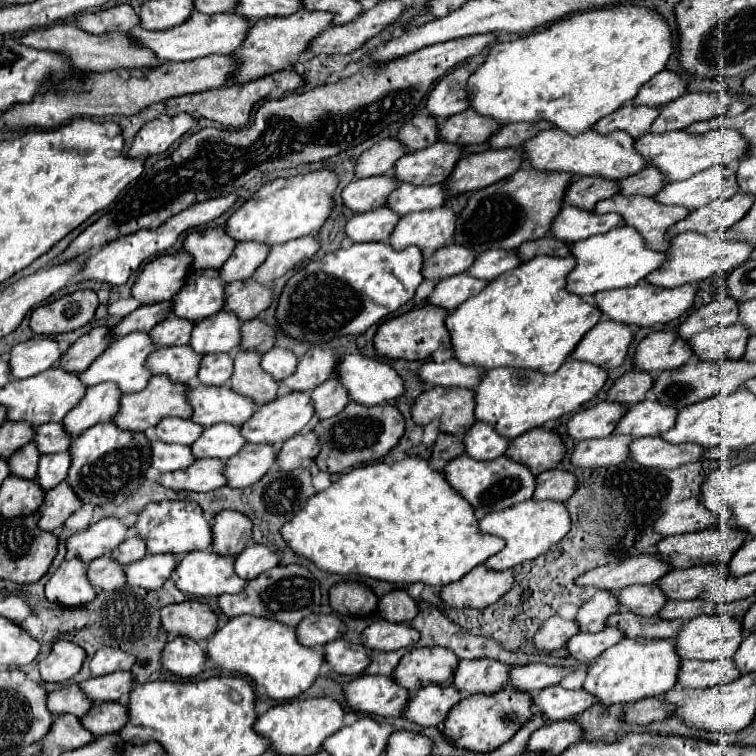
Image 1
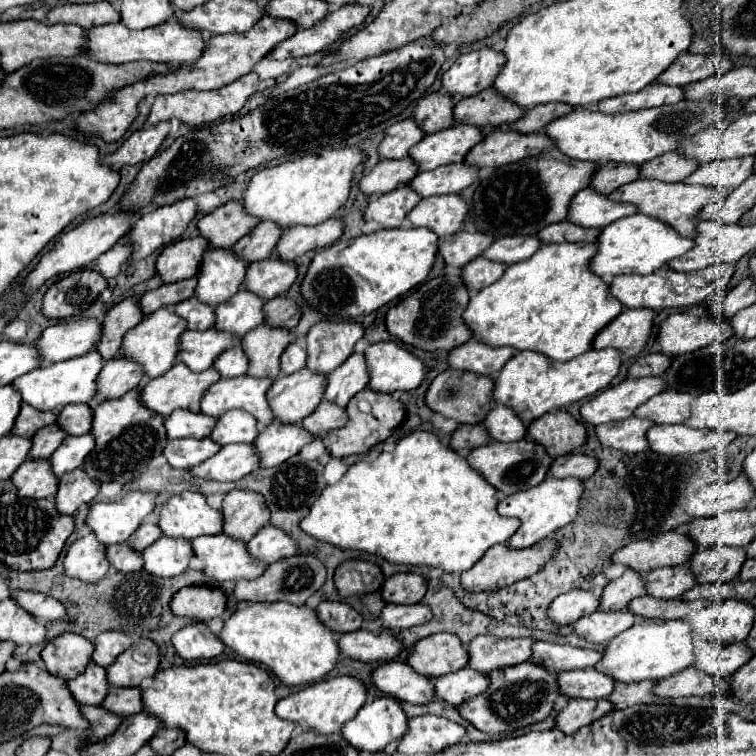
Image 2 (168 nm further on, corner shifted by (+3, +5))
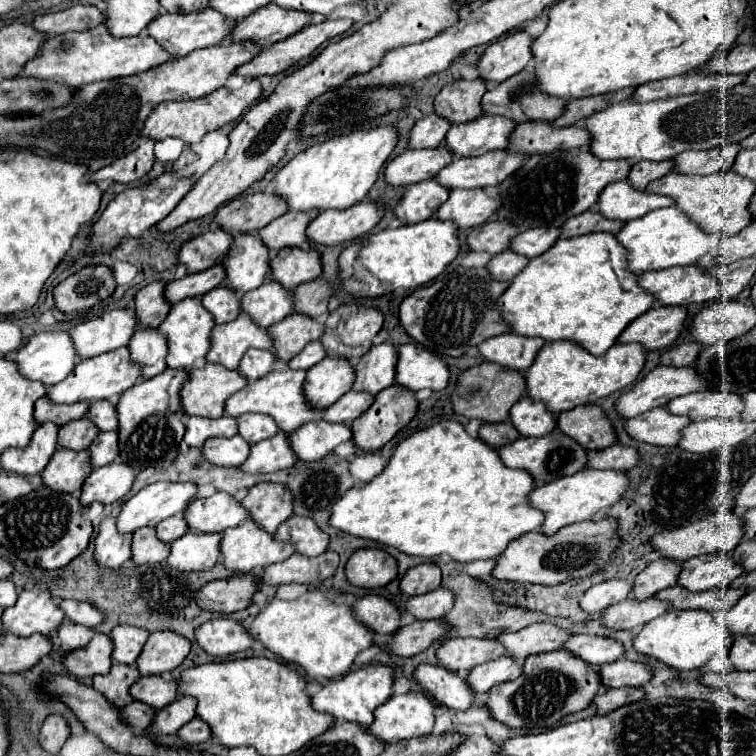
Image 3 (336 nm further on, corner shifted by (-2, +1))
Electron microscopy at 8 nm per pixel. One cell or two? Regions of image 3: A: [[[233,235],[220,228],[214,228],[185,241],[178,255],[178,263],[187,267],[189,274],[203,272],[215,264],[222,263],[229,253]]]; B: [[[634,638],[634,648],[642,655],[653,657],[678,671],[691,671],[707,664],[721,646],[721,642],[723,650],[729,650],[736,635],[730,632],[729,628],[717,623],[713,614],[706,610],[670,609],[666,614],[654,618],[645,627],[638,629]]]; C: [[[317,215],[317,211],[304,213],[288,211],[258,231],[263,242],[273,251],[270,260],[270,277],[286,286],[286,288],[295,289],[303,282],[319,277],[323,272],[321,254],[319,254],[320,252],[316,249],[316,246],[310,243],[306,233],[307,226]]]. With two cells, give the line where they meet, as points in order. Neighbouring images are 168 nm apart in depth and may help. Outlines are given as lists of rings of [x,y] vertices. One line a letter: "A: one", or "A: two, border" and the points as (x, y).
A: one
B: one
C: two, border (311, 244), (306, 248), (296, 246), (281, 247), (273, 253)

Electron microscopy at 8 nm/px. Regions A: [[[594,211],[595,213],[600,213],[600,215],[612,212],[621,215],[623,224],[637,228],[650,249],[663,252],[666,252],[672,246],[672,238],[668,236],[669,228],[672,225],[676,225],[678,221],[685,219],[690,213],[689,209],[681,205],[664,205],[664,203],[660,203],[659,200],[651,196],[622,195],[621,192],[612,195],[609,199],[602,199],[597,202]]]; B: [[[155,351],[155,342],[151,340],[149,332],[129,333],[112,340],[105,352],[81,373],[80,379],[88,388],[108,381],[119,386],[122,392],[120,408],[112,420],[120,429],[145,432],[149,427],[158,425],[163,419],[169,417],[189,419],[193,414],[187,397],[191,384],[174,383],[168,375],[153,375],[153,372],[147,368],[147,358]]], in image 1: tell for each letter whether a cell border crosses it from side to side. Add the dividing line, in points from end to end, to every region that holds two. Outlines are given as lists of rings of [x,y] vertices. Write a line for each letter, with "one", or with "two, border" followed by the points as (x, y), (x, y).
A: one
B: two, border (152, 374), (142, 389), (122, 394)

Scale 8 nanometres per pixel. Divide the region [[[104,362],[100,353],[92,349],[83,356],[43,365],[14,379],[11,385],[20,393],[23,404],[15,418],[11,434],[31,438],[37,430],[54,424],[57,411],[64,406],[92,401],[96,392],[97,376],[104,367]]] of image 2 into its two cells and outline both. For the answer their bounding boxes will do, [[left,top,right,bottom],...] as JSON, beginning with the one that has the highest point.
[[11,349,104,413],[11,403,57,438]]

